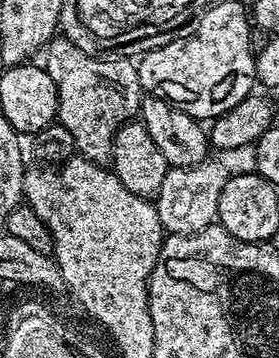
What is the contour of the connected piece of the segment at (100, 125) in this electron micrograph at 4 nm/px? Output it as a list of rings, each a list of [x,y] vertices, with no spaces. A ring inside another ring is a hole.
[[[65,36],[50,39],[45,54],[44,68],[52,76],[58,93],[57,125],[68,128],[81,157],[99,164],[109,163],[116,132],[142,108],[144,91],[137,65],[126,56],[97,58],[90,50],[78,50]]]

